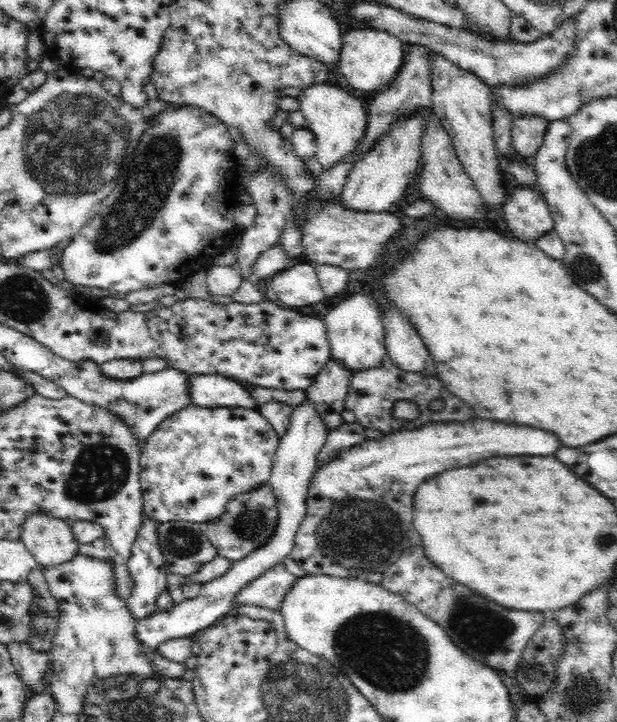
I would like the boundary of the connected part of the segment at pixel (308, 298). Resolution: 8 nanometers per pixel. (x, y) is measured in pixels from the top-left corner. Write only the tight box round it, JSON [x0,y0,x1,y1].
[268,261,326,310]

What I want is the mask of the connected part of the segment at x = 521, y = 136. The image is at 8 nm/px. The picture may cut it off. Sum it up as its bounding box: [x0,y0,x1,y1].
[511,115,549,156]

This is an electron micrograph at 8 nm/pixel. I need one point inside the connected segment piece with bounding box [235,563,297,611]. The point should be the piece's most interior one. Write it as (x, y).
(268, 591)

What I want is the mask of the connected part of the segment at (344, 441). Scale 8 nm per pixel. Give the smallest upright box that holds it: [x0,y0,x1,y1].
[317,420,366,466]

